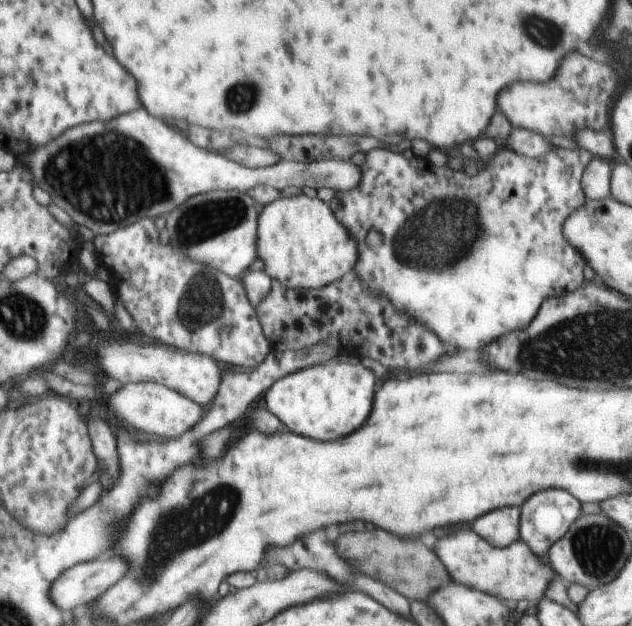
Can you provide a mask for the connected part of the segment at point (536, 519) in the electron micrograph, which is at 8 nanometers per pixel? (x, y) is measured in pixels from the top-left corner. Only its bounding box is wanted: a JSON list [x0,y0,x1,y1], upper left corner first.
[520,489,582,561]

